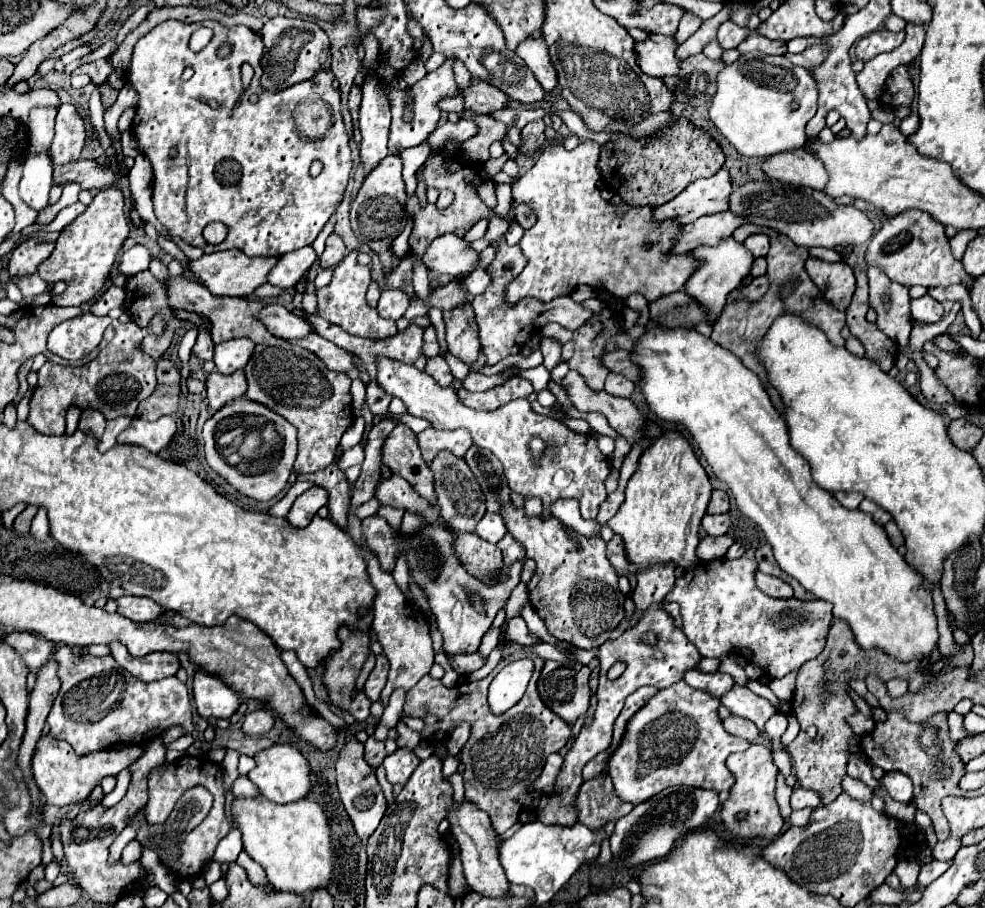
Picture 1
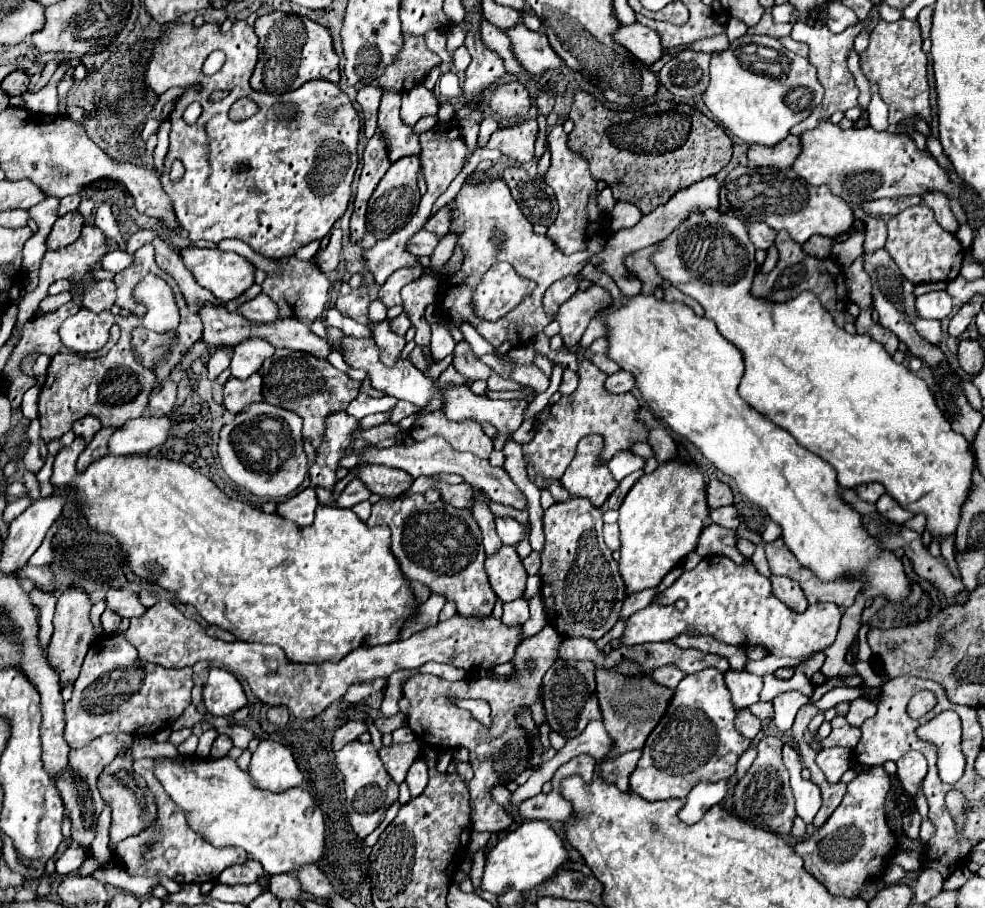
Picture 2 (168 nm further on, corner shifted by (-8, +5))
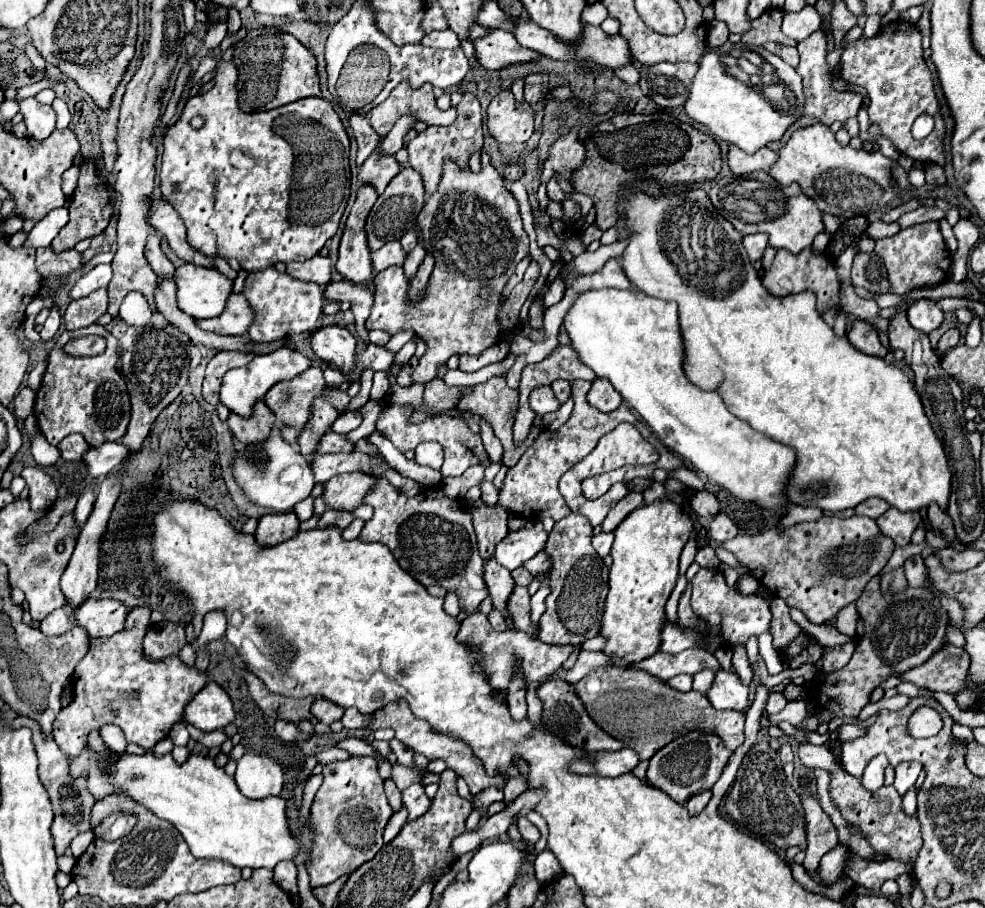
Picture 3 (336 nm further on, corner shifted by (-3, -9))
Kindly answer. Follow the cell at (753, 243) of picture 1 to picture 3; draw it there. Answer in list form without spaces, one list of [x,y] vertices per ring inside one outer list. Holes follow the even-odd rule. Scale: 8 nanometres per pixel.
[[[750,234],[750,236],[744,236],[742,240],[746,252],[748,252],[748,258],[754,262],[754,260],[760,260],[766,246],[768,246],[768,236],[764,234]]]

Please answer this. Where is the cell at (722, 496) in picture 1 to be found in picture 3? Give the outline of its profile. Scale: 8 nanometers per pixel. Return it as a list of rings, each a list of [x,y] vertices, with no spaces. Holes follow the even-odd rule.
[[[696,492],[692,498],[690,498],[690,506],[692,510],[698,514],[698,516],[704,516],[704,518],[710,518],[710,516],[716,516],[720,512],[720,504],[716,500],[716,496],[712,492]]]

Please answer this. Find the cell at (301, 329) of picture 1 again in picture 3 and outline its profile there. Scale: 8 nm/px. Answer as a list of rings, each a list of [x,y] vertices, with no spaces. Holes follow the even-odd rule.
[[[232,292],[232,296],[228,298],[228,304],[220,316],[208,318],[208,320],[196,320],[196,322],[200,324],[200,328],[216,332],[216,334],[244,336],[252,320],[254,320],[254,312],[248,308],[246,298],[242,294]]]

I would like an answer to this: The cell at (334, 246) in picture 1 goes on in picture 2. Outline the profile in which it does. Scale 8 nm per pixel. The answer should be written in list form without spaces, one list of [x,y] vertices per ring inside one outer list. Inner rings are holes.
[[[333,228],[327,248],[323,252],[319,252],[319,256],[317,256],[317,264],[325,274],[329,274],[337,268],[337,264],[341,260],[341,250],[343,250],[343,232],[341,232],[341,228]]]

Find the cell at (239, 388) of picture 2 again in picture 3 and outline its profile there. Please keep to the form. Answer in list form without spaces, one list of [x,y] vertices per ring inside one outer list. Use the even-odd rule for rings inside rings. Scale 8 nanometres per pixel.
[[[262,400],[256,402],[254,414],[250,418],[240,418],[236,414],[230,414],[228,418],[228,426],[234,438],[240,440],[242,444],[256,444],[260,440],[266,440],[274,424],[276,424],[276,416],[272,416],[272,412]]]

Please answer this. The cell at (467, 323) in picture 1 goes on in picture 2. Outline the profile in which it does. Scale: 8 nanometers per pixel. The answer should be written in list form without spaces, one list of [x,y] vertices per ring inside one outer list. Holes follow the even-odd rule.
[[[465,340],[457,342],[457,346],[453,350],[453,366],[457,368],[459,374],[467,376],[469,380],[477,380],[477,378],[485,380],[489,376],[489,372],[491,372],[489,366],[483,364],[477,354],[473,354],[471,346]]]

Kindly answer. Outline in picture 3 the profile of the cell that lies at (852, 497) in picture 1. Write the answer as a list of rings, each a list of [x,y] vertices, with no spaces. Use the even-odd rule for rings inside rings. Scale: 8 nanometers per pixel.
[[[868,498],[864,504],[858,504],[856,508],[854,508],[854,512],[856,514],[862,514],[862,516],[870,516],[870,518],[880,518],[886,510],[888,510],[890,506],[884,502],[884,500],[880,500],[880,498]]]

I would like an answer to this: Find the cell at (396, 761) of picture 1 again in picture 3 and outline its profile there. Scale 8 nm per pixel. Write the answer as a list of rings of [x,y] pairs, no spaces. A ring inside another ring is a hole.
[[[412,784],[402,792],[404,806],[408,810],[408,820],[416,820],[430,808],[430,798],[424,794],[422,784]]]

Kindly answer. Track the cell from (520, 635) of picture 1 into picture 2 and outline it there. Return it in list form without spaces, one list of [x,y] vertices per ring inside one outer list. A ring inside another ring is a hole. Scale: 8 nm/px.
[[[523,598],[503,604],[503,616],[501,616],[501,620],[507,626],[523,626],[527,622],[527,606],[529,604]]]

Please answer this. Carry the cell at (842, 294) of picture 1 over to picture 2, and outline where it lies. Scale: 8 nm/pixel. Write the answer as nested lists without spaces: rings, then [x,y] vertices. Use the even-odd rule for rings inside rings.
[[[813,236],[803,244],[805,254],[815,258],[829,258],[831,256],[831,240],[825,236]]]

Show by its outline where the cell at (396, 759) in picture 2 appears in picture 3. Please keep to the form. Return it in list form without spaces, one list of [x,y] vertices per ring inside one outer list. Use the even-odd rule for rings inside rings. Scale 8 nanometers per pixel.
[[[386,780],[384,788],[386,788],[386,796],[388,796],[388,802],[390,802],[392,810],[398,812],[398,810],[402,808],[402,796],[400,796],[400,790],[396,788],[396,784],[394,784],[392,780]]]

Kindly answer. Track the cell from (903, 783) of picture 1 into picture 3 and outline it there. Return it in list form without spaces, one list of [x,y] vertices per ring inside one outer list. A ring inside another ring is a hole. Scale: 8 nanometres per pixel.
[[[902,762],[902,764],[896,766],[894,770],[896,770],[894,788],[904,796],[906,790],[916,784],[918,774],[920,774],[920,770],[922,770],[922,764],[920,764],[920,762]]]

